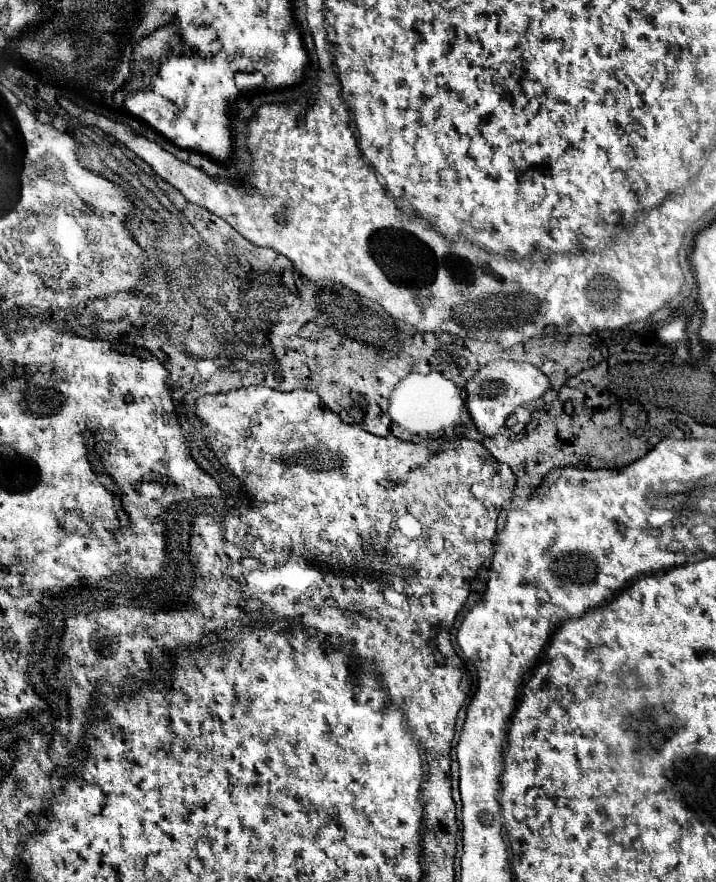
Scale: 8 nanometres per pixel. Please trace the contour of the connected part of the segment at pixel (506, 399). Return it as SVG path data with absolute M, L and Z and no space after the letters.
M491 361L483 365L465 385L467 391L467 411L475 423L475 427L487 435L495 437L503 427L507 417L523 403L539 399L549 389L549 379L531 363L517 363L517 361Z

